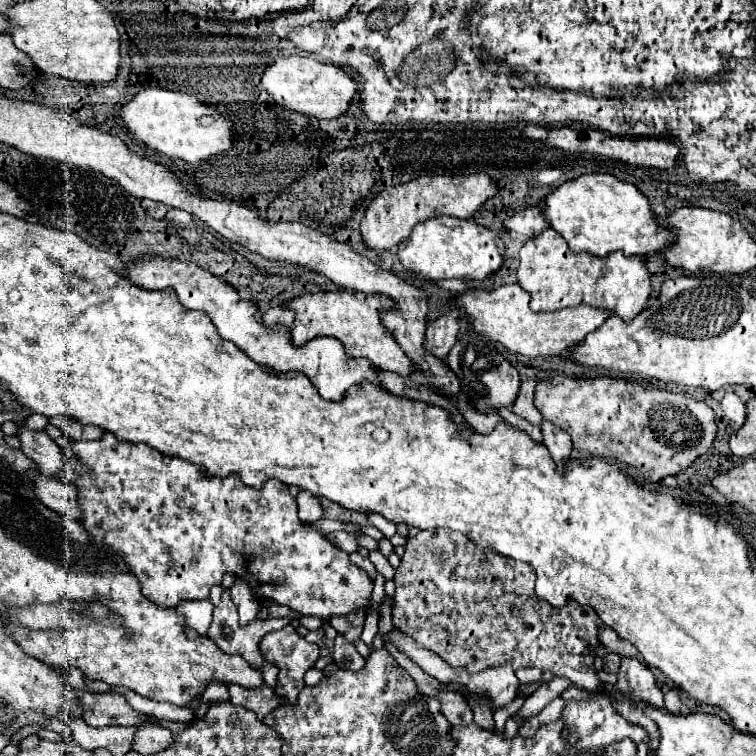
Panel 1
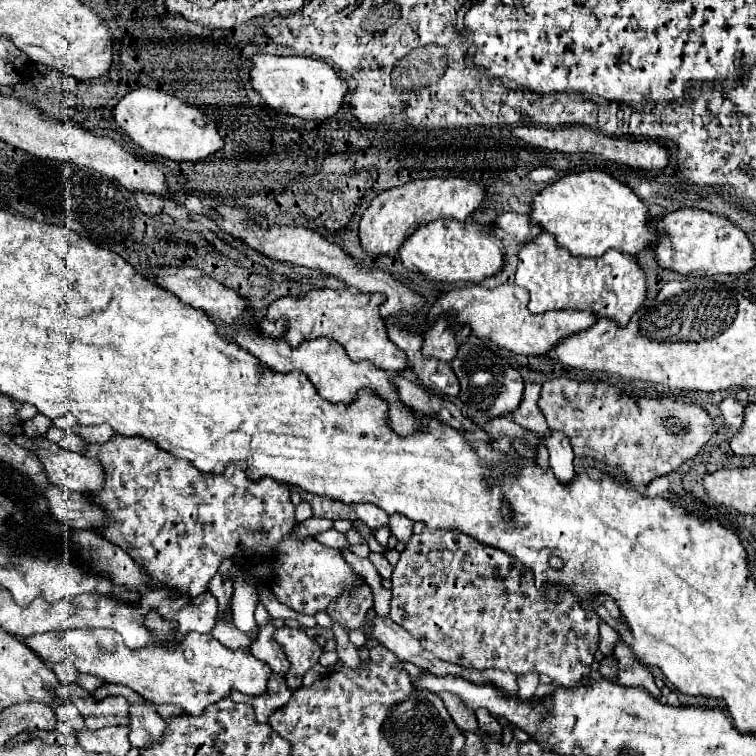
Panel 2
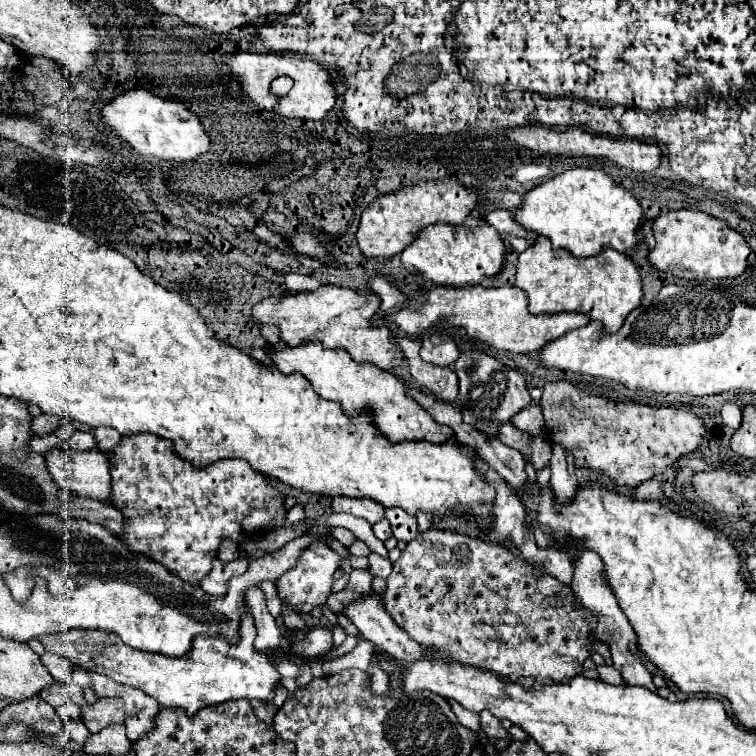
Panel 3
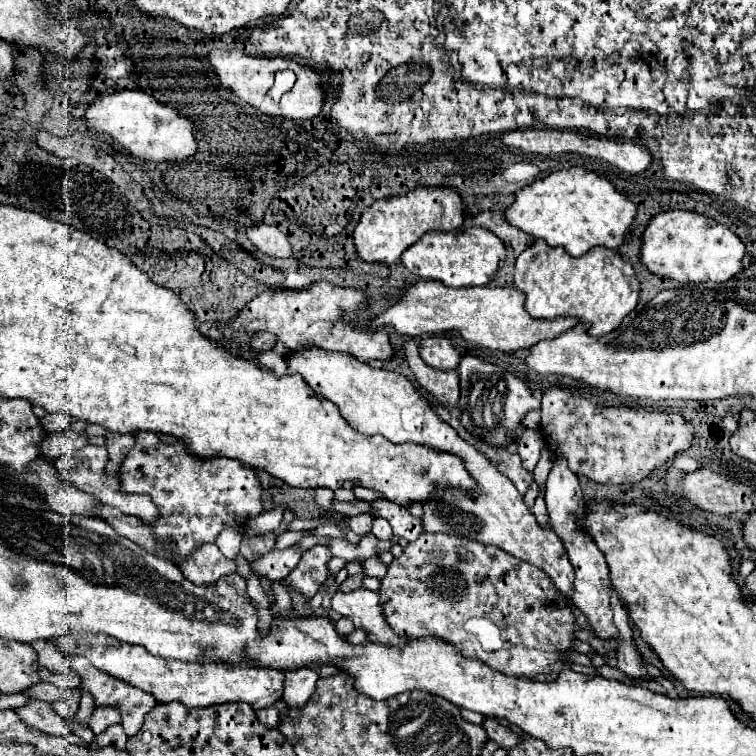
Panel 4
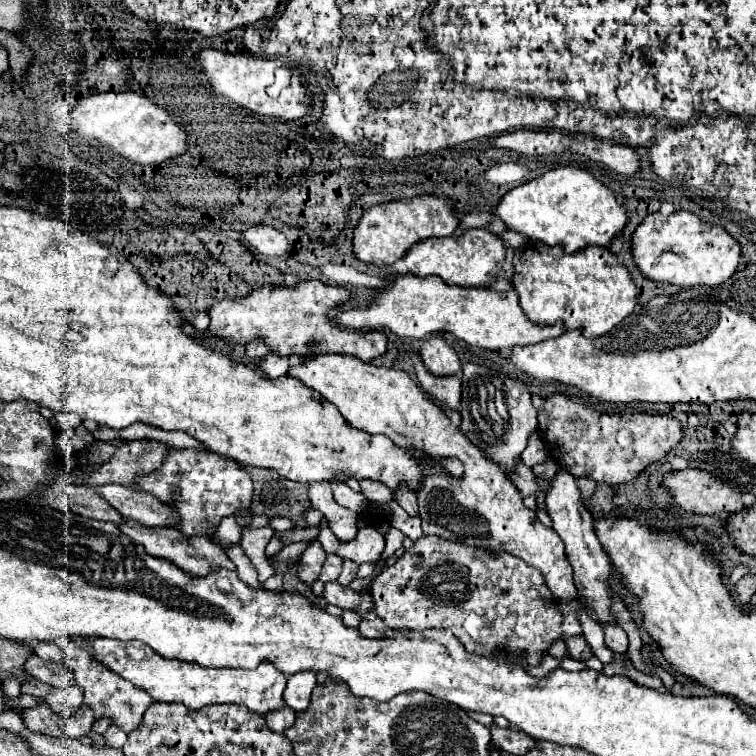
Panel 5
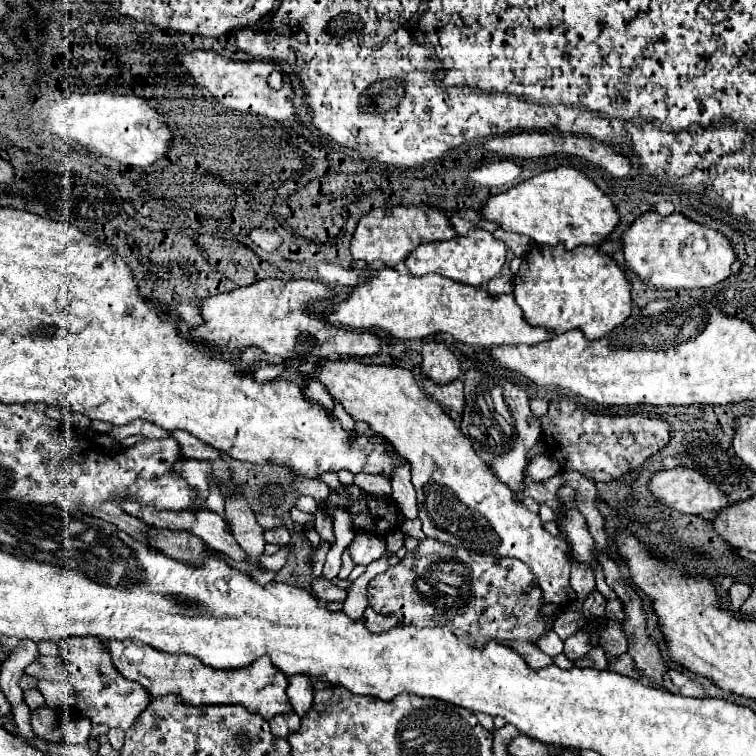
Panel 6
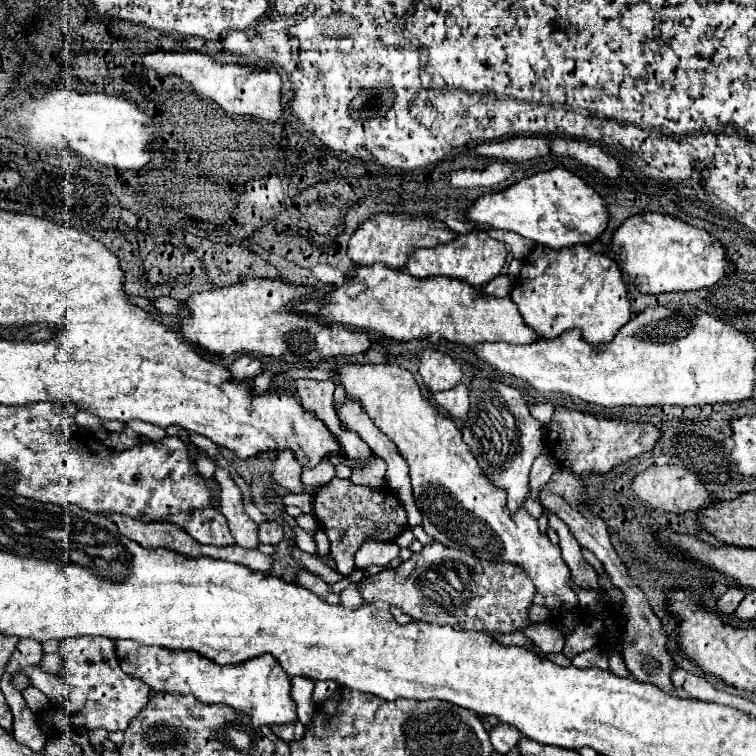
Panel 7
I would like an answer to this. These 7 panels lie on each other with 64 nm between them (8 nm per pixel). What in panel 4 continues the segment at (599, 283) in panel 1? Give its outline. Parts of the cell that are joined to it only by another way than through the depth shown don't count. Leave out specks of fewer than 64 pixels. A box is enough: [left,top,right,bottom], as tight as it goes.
[514,240,640,336]

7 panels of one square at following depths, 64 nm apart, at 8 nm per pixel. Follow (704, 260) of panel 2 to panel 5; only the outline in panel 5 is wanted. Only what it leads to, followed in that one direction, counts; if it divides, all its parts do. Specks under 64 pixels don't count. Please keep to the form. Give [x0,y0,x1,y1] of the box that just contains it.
[630,212,740,288]

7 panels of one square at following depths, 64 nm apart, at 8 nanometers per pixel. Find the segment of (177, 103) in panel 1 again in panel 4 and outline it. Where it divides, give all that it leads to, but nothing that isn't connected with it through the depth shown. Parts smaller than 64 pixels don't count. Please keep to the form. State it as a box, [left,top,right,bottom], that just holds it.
[84,90,196,162]

